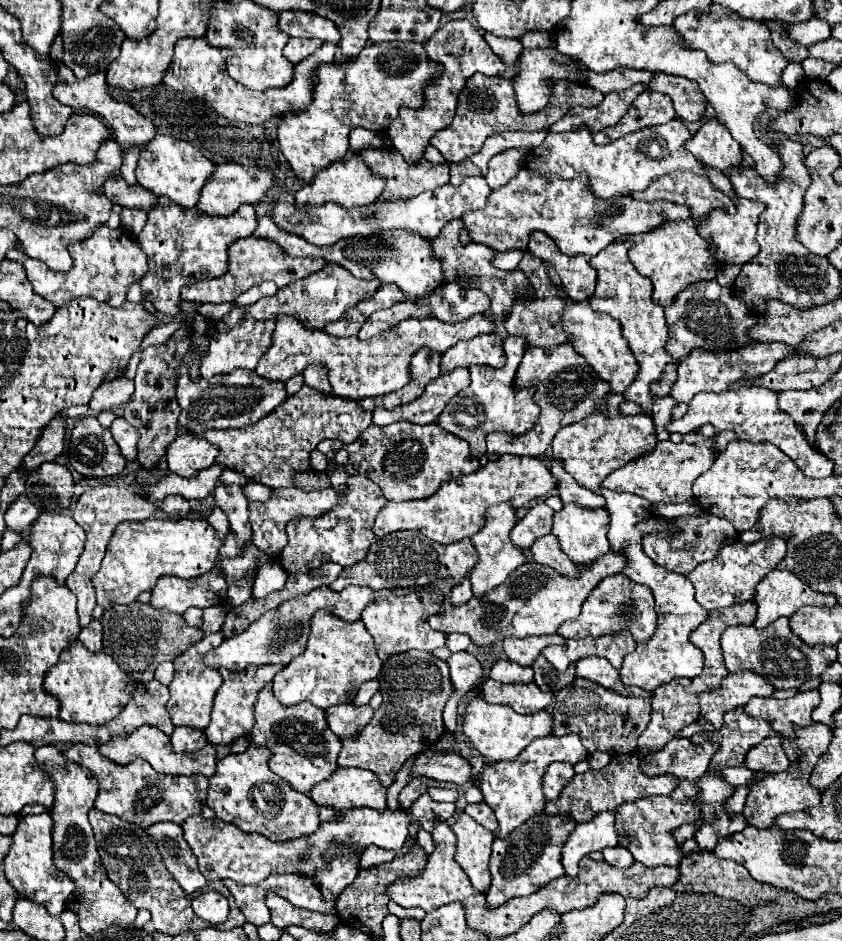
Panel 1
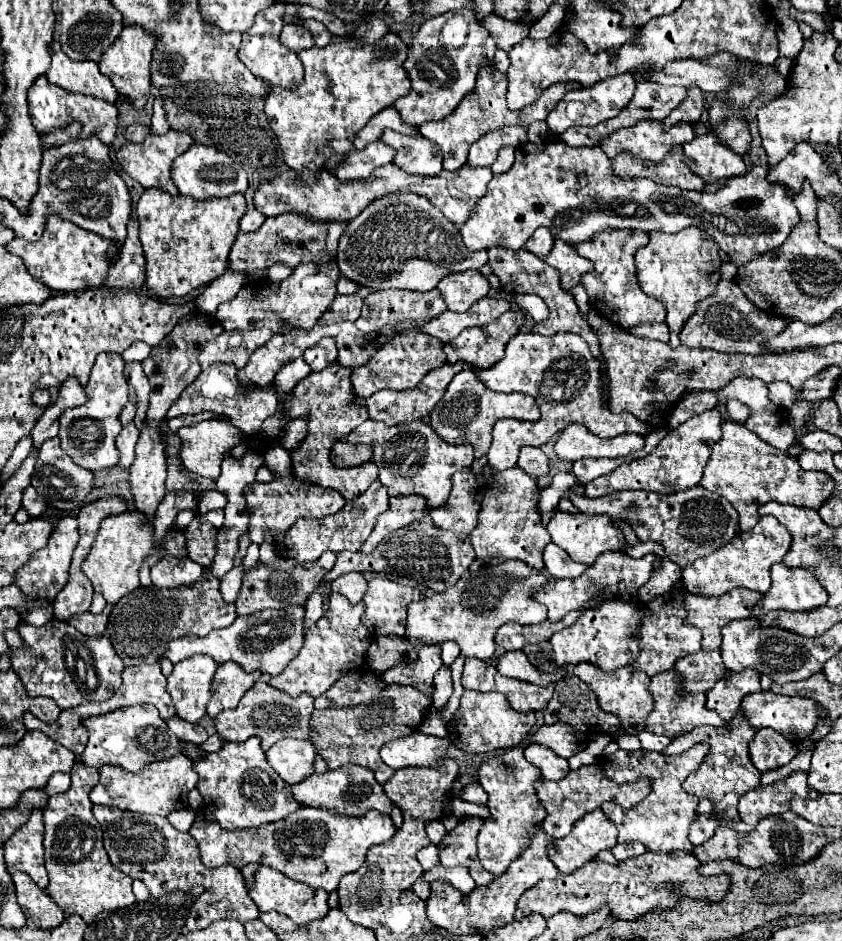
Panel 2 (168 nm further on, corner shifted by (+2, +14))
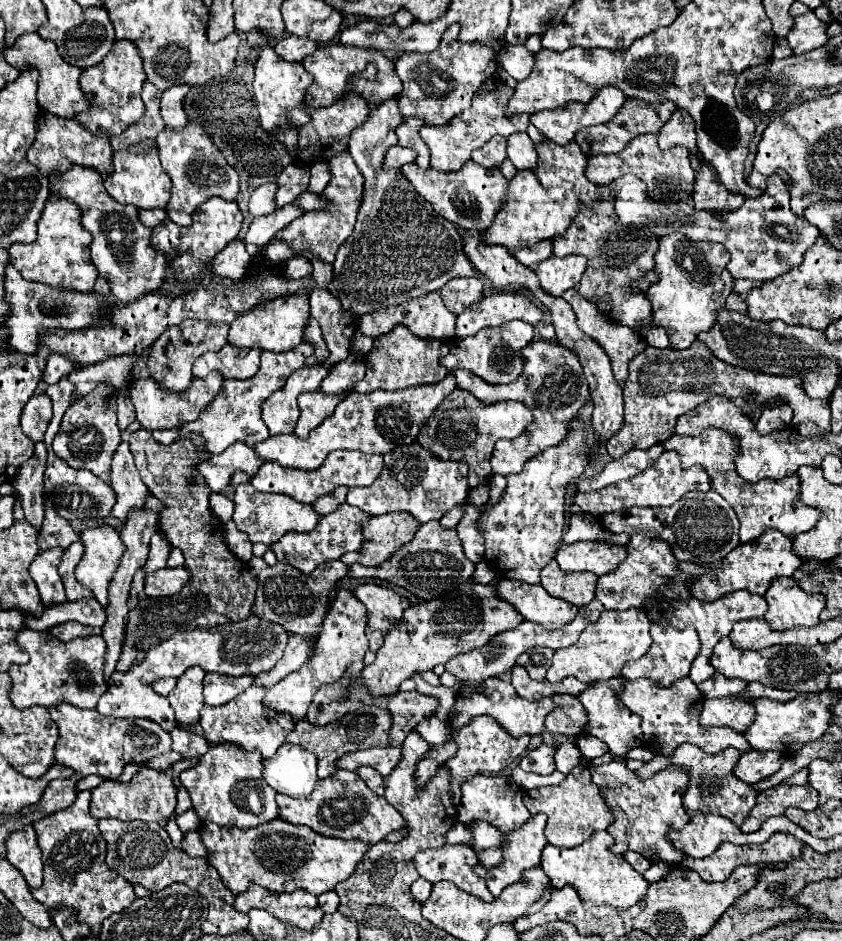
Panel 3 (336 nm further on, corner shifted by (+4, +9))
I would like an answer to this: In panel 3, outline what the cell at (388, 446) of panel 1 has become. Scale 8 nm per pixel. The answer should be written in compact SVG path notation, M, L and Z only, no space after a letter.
M418 442L406 446L402 454L386 454L384 470L374 484L367 487L349 487L346 502L372 514L388 514L388 512L408 512L420 524L430 520L440 520L448 510L466 502L468 498L468 464L464 462L440 462L432 458L428 450L422 450Z

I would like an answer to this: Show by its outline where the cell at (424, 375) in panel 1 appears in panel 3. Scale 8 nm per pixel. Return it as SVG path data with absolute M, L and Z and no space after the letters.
M396 324L388 334L382 334L374 340L374 348L366 356L366 376L356 382L354 390L360 394L370 394L374 390L402 390L420 384L436 384L450 374L450 370L440 366L440 358L446 352L446 342L414 336L406 326Z

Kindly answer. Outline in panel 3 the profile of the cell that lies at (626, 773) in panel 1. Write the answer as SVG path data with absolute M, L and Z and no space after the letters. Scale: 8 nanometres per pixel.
M578 764L560 784L556 786L538 786L532 790L522 790L524 806L530 814L546 812L546 838L550 844L560 848L574 848L588 840L594 832L606 830L612 822L612 814L608 814L608 806L604 806L604 798L600 798L600 790L590 780L590 772L586 764Z

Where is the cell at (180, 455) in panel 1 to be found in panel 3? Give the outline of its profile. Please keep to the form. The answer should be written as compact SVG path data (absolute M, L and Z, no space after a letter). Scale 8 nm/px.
M236 442L228 446L224 454L216 454L216 456L212 454L210 460L202 462L200 474L204 474L206 484L212 488L212 492L222 492L230 486L234 472L244 472L248 474L248 478L254 478L262 464L264 458L260 458L254 448Z

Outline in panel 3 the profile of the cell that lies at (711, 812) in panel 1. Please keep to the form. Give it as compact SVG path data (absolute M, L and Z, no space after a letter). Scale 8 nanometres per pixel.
M680 746L680 750L676 750L674 754L670 754L668 758L664 756L656 756L650 762L646 762L640 770L636 770L636 776L640 780L650 778L652 774L666 770L668 764L670 766L678 766L682 770L688 772L688 790L686 790L686 798L682 800L684 810L694 816L696 812L702 814L718 814L718 816L726 816L730 818L736 826L742 826L742 822L748 818L754 802L756 802L756 790L752 790L750 784L740 782L738 778L732 778L732 766L736 766L740 758L738 750L724 750L720 754L708 756L702 750L696 750L696 746Z

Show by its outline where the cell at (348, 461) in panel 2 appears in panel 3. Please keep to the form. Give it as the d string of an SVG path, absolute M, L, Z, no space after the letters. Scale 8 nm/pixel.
M336 450L324 460L324 466L320 466L320 470L314 470L314 472L284 468L278 462L264 462L264 466L260 468L260 474L256 474L256 478L252 478L252 486L260 492L286 494L298 502L312 504L316 498L334 492L334 488L338 488L338 486L370 486L380 476L382 468L384 468L382 456Z

